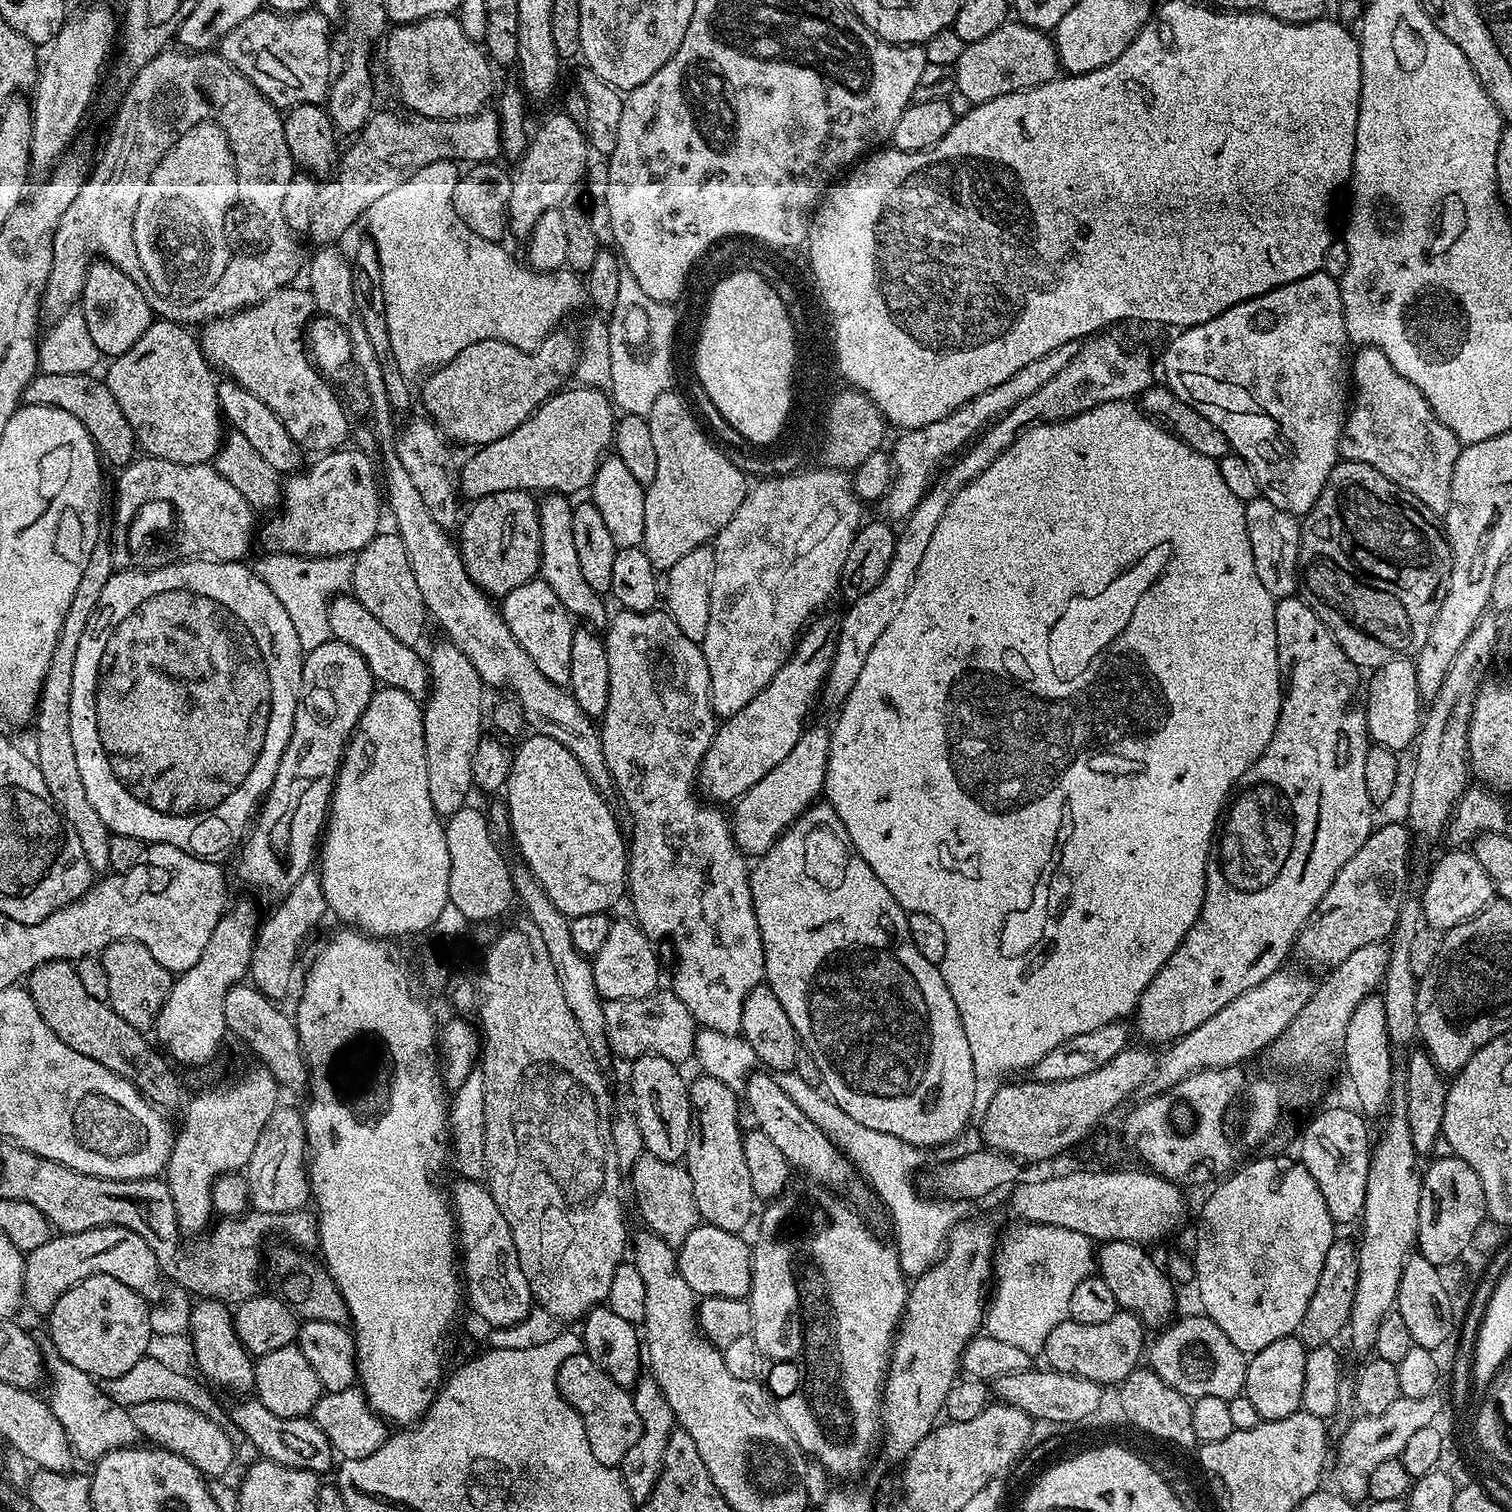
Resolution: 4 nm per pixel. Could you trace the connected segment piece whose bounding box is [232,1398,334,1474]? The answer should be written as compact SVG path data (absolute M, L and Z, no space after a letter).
M240 1398L232 1408L232 1420L236 1428L260 1451L265 1460L273 1460L282 1466L290 1466L298 1470L310 1470L317 1474L331 1473L334 1468L334 1453L330 1446L330 1438L322 1434L315 1419L308 1416L279 1416L266 1410L262 1402L255 1398Z

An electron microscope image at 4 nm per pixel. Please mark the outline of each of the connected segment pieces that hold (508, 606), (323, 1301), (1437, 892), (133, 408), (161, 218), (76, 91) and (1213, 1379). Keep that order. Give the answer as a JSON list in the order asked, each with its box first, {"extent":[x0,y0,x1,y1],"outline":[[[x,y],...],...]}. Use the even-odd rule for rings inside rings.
[{"extent":[502,578,574,686],"outline":[[[537,578],[525,584],[520,583],[514,590],[510,590],[510,594],[502,597],[502,604],[504,604],[502,613],[506,626],[510,628],[518,644],[529,654],[531,661],[542,670],[550,682],[561,686],[568,685],[570,682],[570,642],[574,631],[574,620],[568,615],[566,606],[558,602],[558,594],[554,594],[554,590],[550,590],[550,586],[542,578]]]},{"extent":[266,1246,349,1325],"outline":[[[284,1246],[288,1248],[269,1247],[266,1252],[266,1284],[273,1293],[279,1296],[301,1321],[313,1320],[314,1322],[334,1322],[335,1324],[347,1325],[349,1323],[348,1307],[346,1302],[340,1297],[338,1286],[332,1281],[332,1275],[323,1263],[311,1260],[311,1255],[305,1254],[295,1246]]]},{"extent":[1419,850,1494,930],"outline":[[[1448,850],[1432,868],[1424,884],[1424,896],[1419,897],[1424,911],[1424,924],[1430,928],[1447,930],[1474,918],[1494,899],[1490,874],[1482,870],[1482,862],[1468,850]]]},{"extent":[106,319,222,464],"outline":[[[153,319],[152,325],[130,346],[130,350],[115,357],[108,368],[106,383],[118,402],[119,409],[126,416],[127,422],[133,428],[135,443],[143,451],[154,458],[162,458],[166,462],[179,464],[207,464],[215,461],[216,451],[220,448],[222,417],[220,403],[216,393],[217,377],[200,349],[200,341],[191,336],[185,325],[174,321]]]},{"extent":[132,123,235,298],"outline":[[[209,123],[184,136],[172,154],[162,162],[150,186],[141,187],[132,223],[134,244],[138,251],[141,274],[150,276],[162,294],[172,298],[196,298],[218,280],[226,264],[222,220],[226,206],[234,198],[234,186],[235,173],[227,141]]]},{"extent":[30,4,118,174],"outline":[[[92,4],[81,12],[67,17],[58,30],[55,40],[47,49],[48,57],[43,57],[38,68],[34,85],[36,97],[31,97],[32,134],[30,136],[30,158],[33,173],[47,174],[56,167],[61,156],[69,149],[92,99],[100,84],[100,71],[109,63],[108,51],[112,39],[118,36],[118,16],[104,4]],[[108,60],[108,61],[107,61]]]},{"extent":[1146,1314,1248,1401],"outline":[[[1197,1314],[1197,1316],[1184,1316],[1181,1320],[1173,1319],[1157,1336],[1160,1337],[1153,1344],[1151,1341],[1146,1348],[1147,1367],[1151,1368],[1154,1374],[1158,1374],[1158,1378],[1162,1378],[1162,1382],[1166,1382],[1166,1386],[1174,1386],[1174,1390],[1178,1390],[1178,1394],[1192,1400],[1222,1398],[1229,1401],[1243,1393],[1248,1369],[1245,1353],[1240,1352],[1238,1346],[1234,1346],[1234,1342],[1230,1342],[1230,1338],[1226,1338],[1226,1334],[1222,1334],[1222,1330],[1218,1330],[1218,1326],[1209,1316]]]}]

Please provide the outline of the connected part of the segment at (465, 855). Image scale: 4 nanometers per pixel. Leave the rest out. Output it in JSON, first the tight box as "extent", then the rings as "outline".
{"extent":[444,806,514,922],"outline":[[[473,806],[459,808],[452,816],[447,817],[444,825],[446,846],[450,850],[450,894],[448,903],[458,906],[462,914],[466,914],[469,922],[476,920],[492,920],[500,916],[511,904],[514,904],[512,891],[512,870],[509,861],[504,861],[492,832],[488,829],[488,820]]]}

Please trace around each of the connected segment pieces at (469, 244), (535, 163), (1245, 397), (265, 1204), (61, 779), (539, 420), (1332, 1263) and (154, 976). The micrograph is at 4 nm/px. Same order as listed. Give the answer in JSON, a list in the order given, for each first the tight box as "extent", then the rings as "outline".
[{"extent":[366,160,586,378],"outline":[[[450,160],[422,166],[418,174],[388,191],[366,213],[368,228],[372,231],[370,239],[377,246],[381,264],[391,349],[398,360],[398,370],[409,378],[441,368],[458,358],[462,350],[483,340],[510,342],[510,346],[533,352],[551,332],[557,331],[559,324],[556,323],[567,312],[574,311],[586,300],[581,277],[569,267],[559,268],[557,272],[538,272],[523,263],[520,265],[503,248],[503,243],[478,238],[478,234],[458,218],[452,201],[458,179],[456,168]]]},{"extent":[508,110,590,237],"outline":[[[557,110],[540,124],[537,132],[531,133],[528,148],[514,168],[510,206],[508,207],[508,227],[511,235],[527,237],[534,230],[534,222],[546,214],[546,210],[559,208],[567,201],[576,183],[585,179],[590,163],[590,145],[580,120],[570,118],[568,113]]]},{"extent":[1163,270,1350,518],"outline":[[[1323,270],[1310,274],[1298,282],[1290,282],[1262,294],[1258,298],[1250,298],[1241,304],[1230,306],[1222,314],[1210,318],[1210,322],[1202,322],[1193,328],[1185,328],[1177,331],[1176,336],[1168,344],[1164,352],[1164,380],[1163,383],[1182,402],[1194,406],[1202,418],[1207,418],[1211,424],[1218,426],[1222,434],[1226,434],[1228,447],[1235,455],[1246,458],[1246,462],[1254,470],[1254,478],[1258,478],[1260,496],[1265,500],[1274,502],[1278,510],[1286,510],[1290,515],[1302,518],[1312,509],[1314,502],[1318,502],[1318,494],[1322,494],[1322,486],[1326,486],[1326,478],[1330,470],[1338,463],[1340,456],[1340,435],[1344,429],[1344,417],[1346,415],[1346,401],[1350,392],[1344,387],[1350,384],[1350,360],[1344,357],[1350,349],[1350,341],[1346,334],[1346,322],[1342,310],[1342,298],[1340,297],[1340,282],[1335,276]]]},{"extent":[246,1107,313,1214],"outline":[[[277,1107],[274,1114],[270,1116],[270,1122],[266,1122],[266,1126],[262,1130],[262,1134],[258,1136],[258,1146],[254,1146],[254,1154],[250,1154],[250,1162],[246,1169],[248,1177],[248,1185],[250,1186],[250,1204],[255,1211],[265,1212],[266,1214],[286,1214],[287,1212],[299,1212],[307,1209],[310,1204],[310,1197],[313,1195],[312,1186],[308,1183],[308,1139],[304,1133],[304,1117],[299,1111],[296,1112],[292,1108]]]},{"extent":[34,540,117,874],"outline":[[[97,540],[94,550],[90,550],[90,562],[86,562],[86,570],[82,570],[82,579],[78,582],[78,590],[74,590],[70,610],[66,610],[58,642],[54,642],[54,654],[50,654],[50,666],[46,668],[34,717],[36,765],[38,770],[42,770],[46,790],[50,790],[50,798],[54,798],[57,810],[62,813],[66,823],[74,826],[74,834],[78,834],[82,841],[86,862],[90,862],[93,873],[96,874],[104,874],[111,869],[110,838],[113,833],[109,832],[106,822],[102,822],[98,810],[94,810],[90,798],[86,798],[86,786],[82,786],[82,774],[78,770],[78,757],[74,754],[74,741],[70,735],[70,693],[74,687],[74,658],[78,655],[78,641],[82,638],[82,630],[86,630],[98,606],[98,598],[102,598],[102,589],[117,567],[116,560],[112,557],[112,548],[106,540]]]},{"extent":[459,387,618,501],"outline":[[[572,387],[551,396],[518,430],[510,430],[498,442],[477,447],[465,464],[463,461],[459,469],[460,492],[468,495],[469,501],[502,490],[573,494],[591,485],[600,461],[613,447],[618,416],[607,391]]]},{"extent":[1298,1238,1358,1348],"outline":[[[1343,1238],[1332,1241],[1330,1250],[1326,1250],[1326,1262],[1322,1262],[1322,1274],[1318,1274],[1318,1286],[1314,1286],[1314,1298],[1310,1298],[1310,1306],[1306,1306],[1306,1314],[1302,1314],[1302,1322],[1298,1329],[1298,1339],[1305,1348],[1326,1346],[1335,1341],[1335,1336],[1348,1327],[1350,1310],[1354,1306],[1354,1290],[1358,1290],[1358,1248]]]},{"extent":[102,940,173,1030],"outline":[[[115,940],[110,946],[106,946],[102,961],[110,982],[107,1003],[112,1005],[118,1018],[126,1018],[130,1026],[141,1030],[151,1029],[171,992],[173,973],[168,972],[166,966],[162,966],[162,962],[158,962],[158,958],[154,958],[154,954],[146,950],[146,946],[133,940]]]}]

